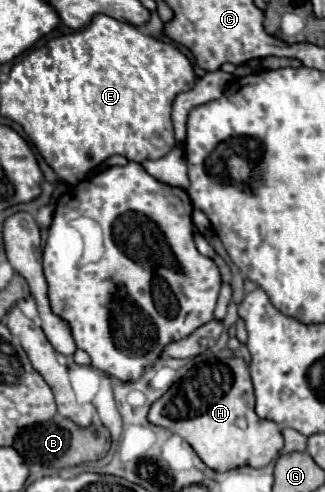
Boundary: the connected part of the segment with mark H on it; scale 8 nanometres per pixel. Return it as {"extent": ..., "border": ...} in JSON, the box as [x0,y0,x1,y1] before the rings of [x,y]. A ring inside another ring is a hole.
{"extent":[149,357,283,471],"border":[[[241,357],[227,361],[211,359],[187,371],[183,379],[173,383],[169,391],[157,399],[149,409],[149,423],[181,435],[201,461],[213,471],[229,471],[235,467],[265,467],[271,463],[281,447],[283,435],[273,421],[255,415],[255,397],[247,363]]]}

